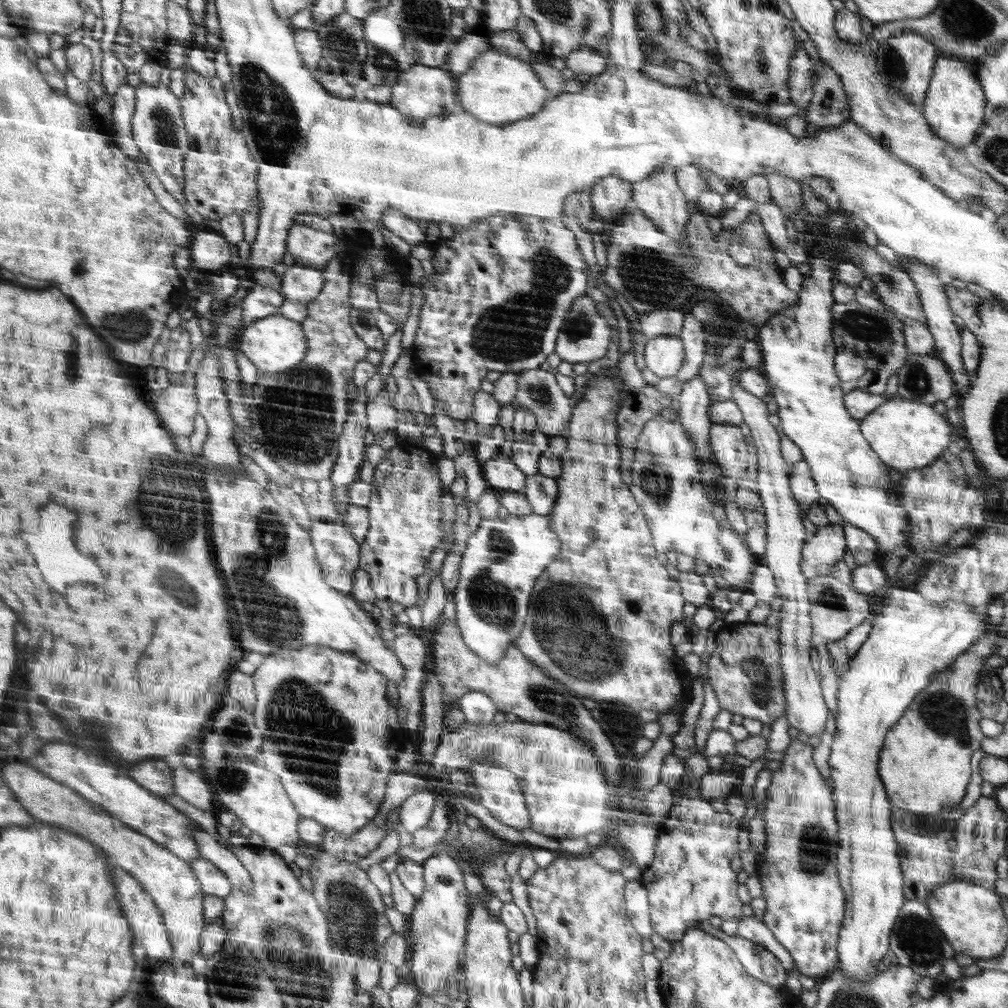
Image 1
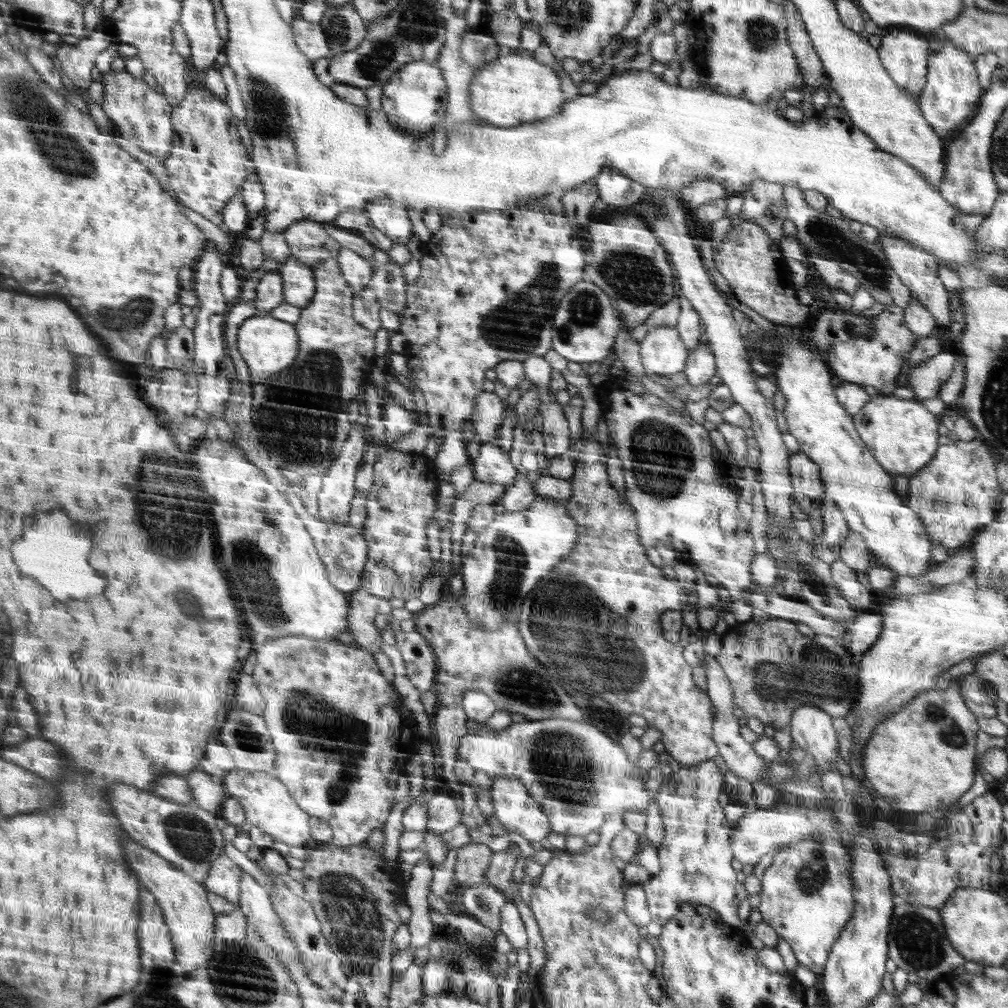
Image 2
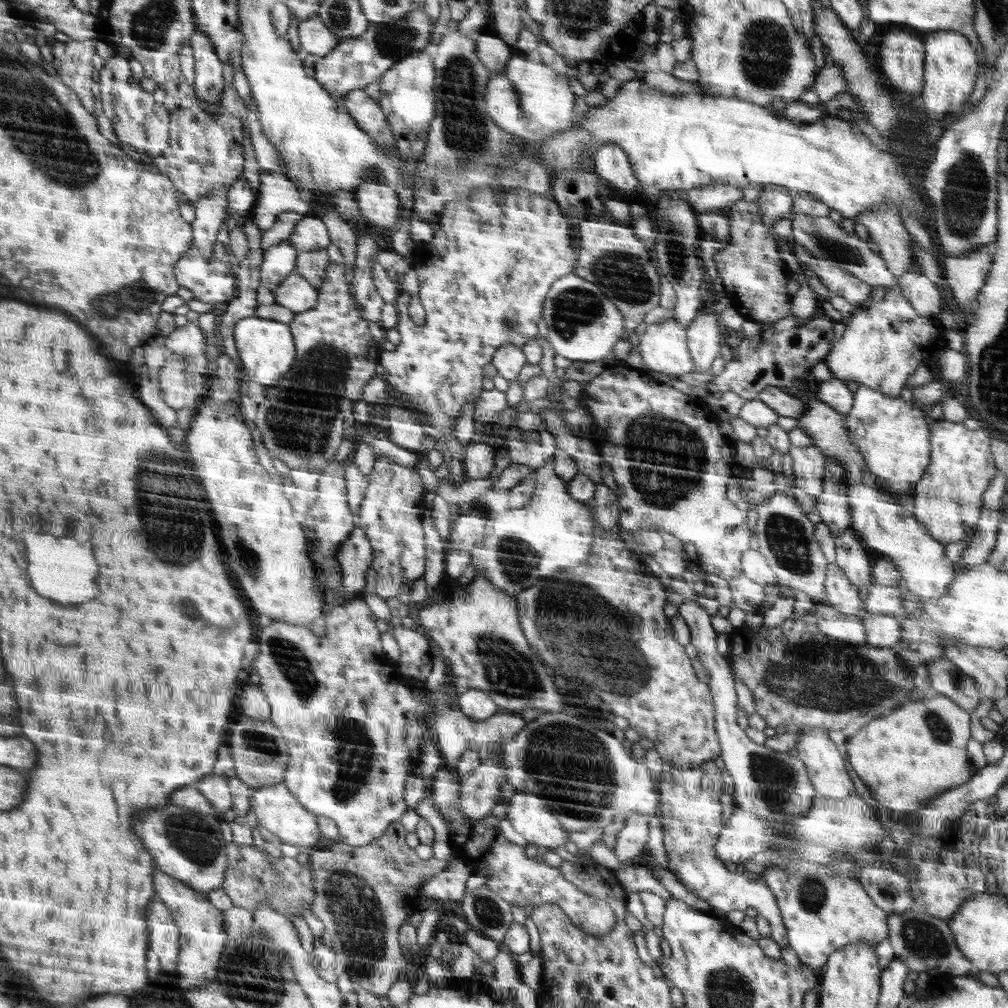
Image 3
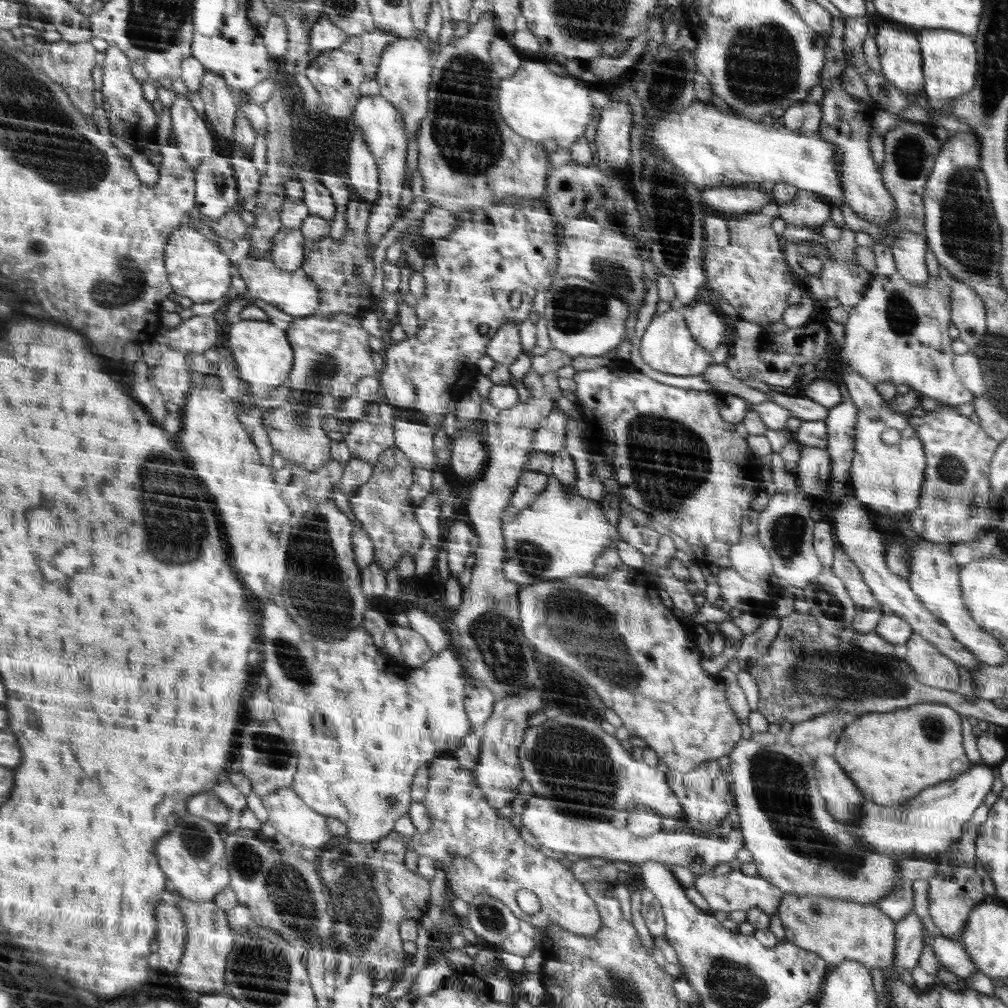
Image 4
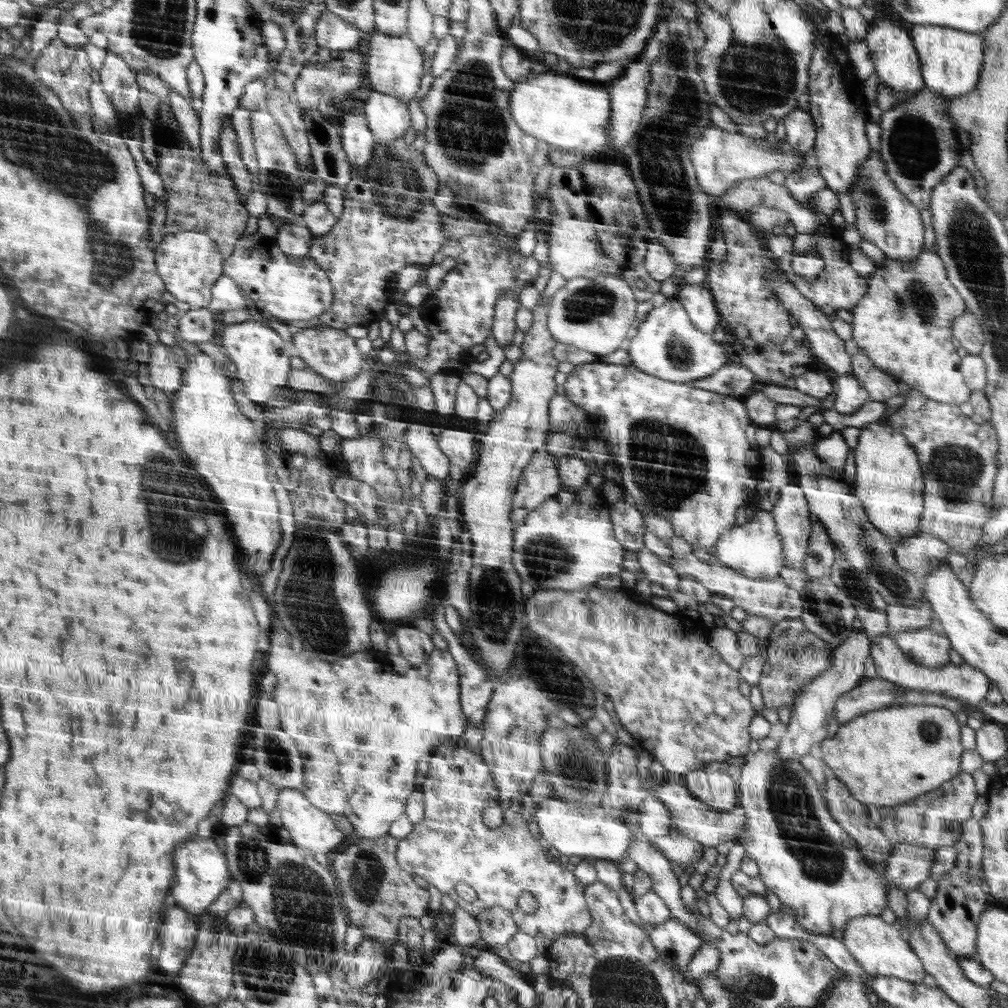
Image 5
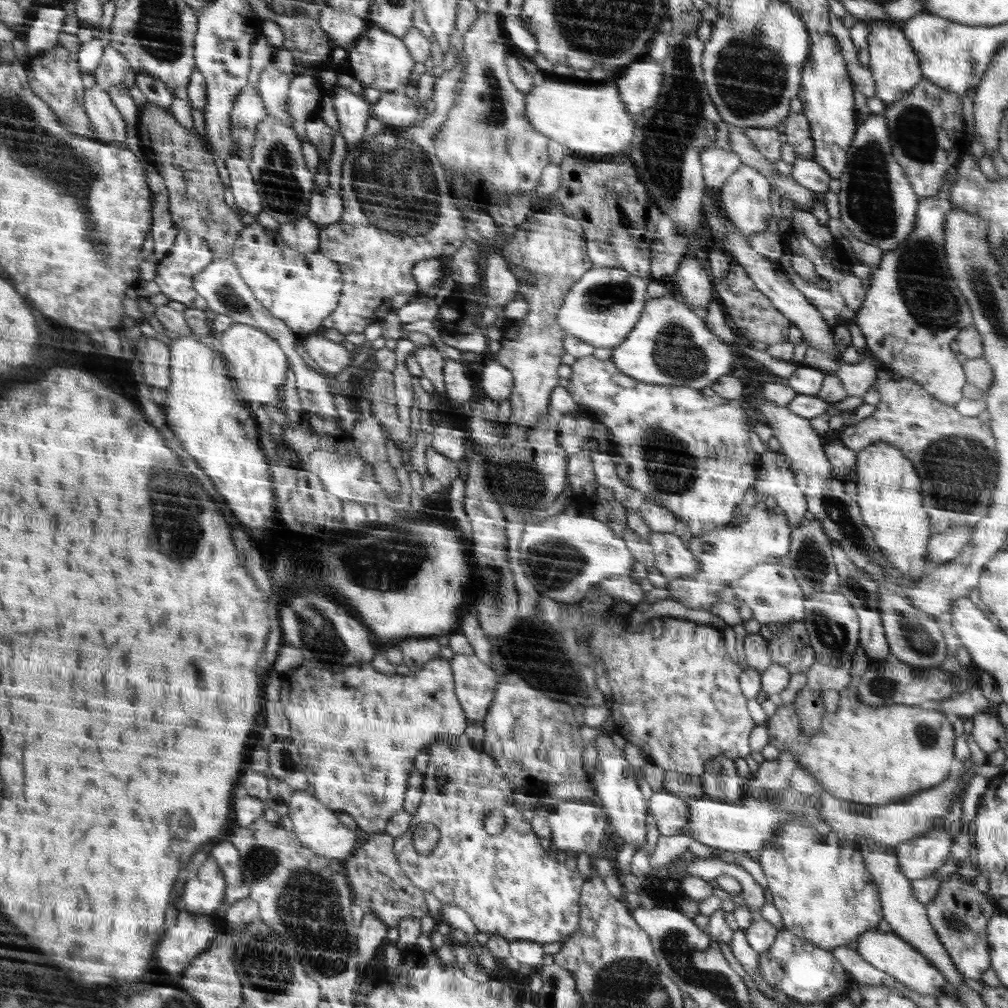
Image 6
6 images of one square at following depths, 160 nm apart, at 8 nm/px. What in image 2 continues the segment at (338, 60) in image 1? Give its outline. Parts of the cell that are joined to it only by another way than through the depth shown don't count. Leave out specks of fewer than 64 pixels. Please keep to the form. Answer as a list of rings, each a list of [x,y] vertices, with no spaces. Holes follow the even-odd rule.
[[[351,2],[326,8],[319,23],[329,41],[330,56],[340,56],[358,48],[368,35],[368,21]]]

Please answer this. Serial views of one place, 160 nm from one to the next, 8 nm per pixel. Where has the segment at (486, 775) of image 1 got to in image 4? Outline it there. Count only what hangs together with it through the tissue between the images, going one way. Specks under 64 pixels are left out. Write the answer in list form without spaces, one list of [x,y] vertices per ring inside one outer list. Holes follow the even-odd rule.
[[[532,795],[532,798],[526,800],[528,804],[524,807],[521,815],[520,826],[526,826],[530,834],[534,836],[537,842],[545,850],[553,854],[578,854],[578,856],[588,856],[589,859],[593,857],[602,857],[608,862],[615,860],[624,861],[627,863],[641,863],[646,861],[656,861],[664,863],[669,866],[675,864],[676,866],[684,866],[693,870],[697,875],[706,874],[711,872],[715,866],[723,862],[730,862],[736,858],[736,853],[745,846],[743,836],[741,835],[740,828],[733,828],[730,833],[726,835],[705,834],[696,832],[694,830],[676,829],[675,832],[656,832],[648,836],[633,835],[626,827],[616,828],[609,821],[598,821],[597,823],[583,823],[582,821],[569,818],[560,811],[560,808],[552,806],[552,802],[548,798],[540,798],[540,796]]]

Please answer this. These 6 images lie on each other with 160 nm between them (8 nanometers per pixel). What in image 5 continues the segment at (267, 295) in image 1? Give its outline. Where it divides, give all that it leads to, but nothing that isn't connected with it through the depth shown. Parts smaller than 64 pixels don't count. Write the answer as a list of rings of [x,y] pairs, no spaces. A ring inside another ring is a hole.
[[[291,222],[277,229],[276,241],[286,256],[306,257],[314,243],[314,235],[304,223]]]

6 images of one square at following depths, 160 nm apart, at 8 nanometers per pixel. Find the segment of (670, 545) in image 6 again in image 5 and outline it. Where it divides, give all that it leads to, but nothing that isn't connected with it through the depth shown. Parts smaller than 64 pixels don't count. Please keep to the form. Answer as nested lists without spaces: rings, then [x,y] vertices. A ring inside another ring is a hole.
[[[674,553],[669,560],[669,565],[680,575],[690,574],[695,580],[703,584],[712,593],[732,599],[736,607],[746,610],[748,615],[770,618],[776,624],[785,619],[801,617],[802,602],[800,593],[784,583],[778,576],[773,579],[761,579],[744,576],[738,569],[724,566],[721,562],[703,561],[691,553]]]

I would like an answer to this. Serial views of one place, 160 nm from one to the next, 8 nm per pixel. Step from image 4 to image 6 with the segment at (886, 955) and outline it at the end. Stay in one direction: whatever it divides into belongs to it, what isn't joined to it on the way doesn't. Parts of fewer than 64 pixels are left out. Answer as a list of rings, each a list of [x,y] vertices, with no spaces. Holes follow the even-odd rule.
[[[875,928],[874,930],[867,930],[865,934],[862,934],[853,947],[870,964],[882,969],[882,972],[892,975],[898,982],[905,984],[908,988],[913,989],[914,992],[936,997],[943,995],[941,990],[942,986],[946,986],[946,976],[922,952],[915,949],[913,945],[905,941],[902,937],[892,932],[886,933]]]

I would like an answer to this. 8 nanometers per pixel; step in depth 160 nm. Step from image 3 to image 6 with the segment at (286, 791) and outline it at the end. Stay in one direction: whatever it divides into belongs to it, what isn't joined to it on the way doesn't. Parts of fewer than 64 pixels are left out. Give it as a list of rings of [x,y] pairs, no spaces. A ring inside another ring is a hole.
[[[307,790],[294,791],[288,806],[287,816],[293,822],[293,831],[306,848],[318,853],[320,856],[328,856],[329,859],[352,856],[352,850],[356,846],[354,830],[343,825],[334,810],[328,808],[326,804],[319,801]]]

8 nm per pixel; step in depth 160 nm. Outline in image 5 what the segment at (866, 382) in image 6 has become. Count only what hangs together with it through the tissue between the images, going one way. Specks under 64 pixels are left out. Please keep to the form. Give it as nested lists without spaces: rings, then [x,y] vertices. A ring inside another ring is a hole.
[[[838,375],[833,381],[830,405],[844,416],[850,416],[870,400],[868,391],[855,375]]]

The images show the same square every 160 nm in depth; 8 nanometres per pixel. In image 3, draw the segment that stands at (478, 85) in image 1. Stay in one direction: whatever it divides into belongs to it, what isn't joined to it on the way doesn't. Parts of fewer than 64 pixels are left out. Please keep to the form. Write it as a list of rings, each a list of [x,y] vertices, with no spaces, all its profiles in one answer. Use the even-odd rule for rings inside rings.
[[[513,53],[502,72],[491,73],[485,95],[487,112],[505,132],[532,144],[544,141],[566,131],[572,124],[574,94],[566,82],[567,75]]]

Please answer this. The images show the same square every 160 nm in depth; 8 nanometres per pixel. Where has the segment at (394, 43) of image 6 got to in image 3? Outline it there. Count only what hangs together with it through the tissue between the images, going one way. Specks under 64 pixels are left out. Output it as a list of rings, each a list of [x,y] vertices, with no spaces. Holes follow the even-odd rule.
[[[424,49],[412,50],[410,54],[398,59],[378,83],[380,96],[377,101],[389,121],[398,151],[402,154],[402,159],[416,161],[423,155],[429,142],[430,127],[437,112],[435,64],[432,64],[432,58]]]

